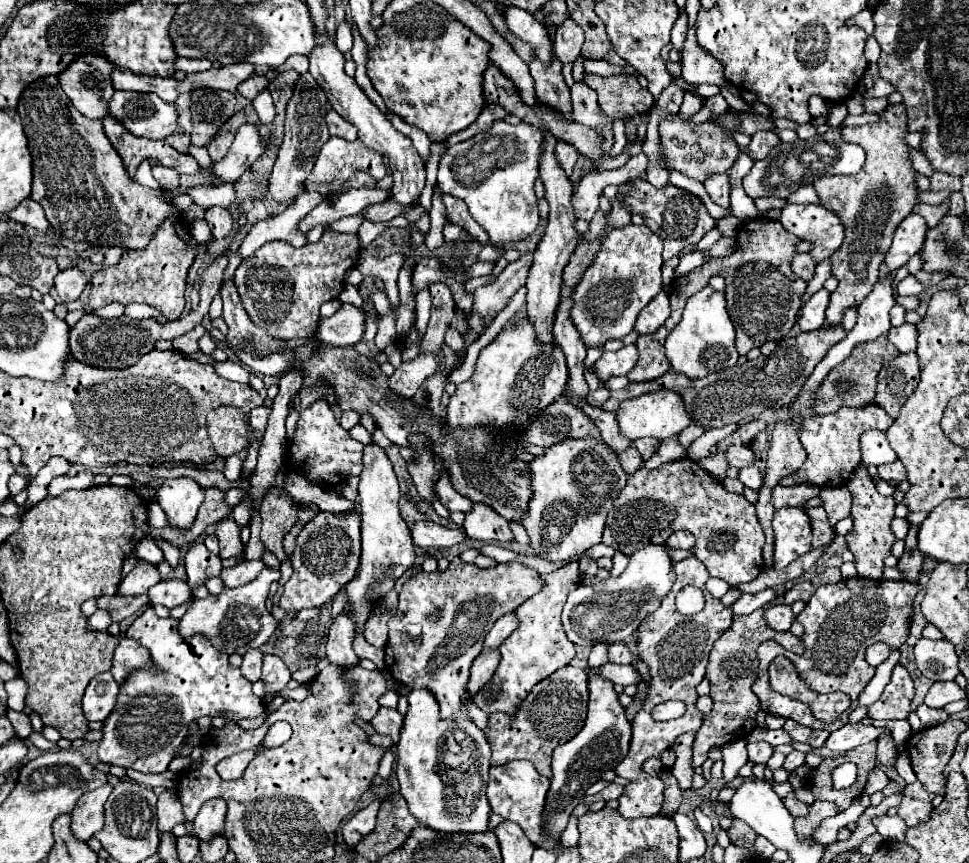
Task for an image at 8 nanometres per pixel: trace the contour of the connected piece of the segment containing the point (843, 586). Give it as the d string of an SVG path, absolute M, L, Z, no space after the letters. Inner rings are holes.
M853 577L853 579L845 579L841 583L835 583L835 585L821 585L815 595L809 599L809 603L805 605L805 609L797 615L797 621L803 625L803 647L805 647L805 653L803 655L797 655L797 653L791 653L787 651L785 647L781 647L779 643L775 641L765 641L757 647L757 657L759 657L759 671L757 671L757 679L753 683L753 693L759 697L759 703L761 703L761 709L771 713L771 715L779 715L779 717L785 717L785 719L793 719L805 727L811 727L811 729L827 729L829 733L837 731L839 727L845 725L847 721L847 715L849 715L849 709L855 709L857 707L857 699L863 691L863 687L871 681L871 677L875 675L875 667L871 667L867 661L865 661L865 649L877 641L885 641L891 649L895 647L901 647L907 637L909 637L909 617L911 617L911 607L913 607L913 599L917 595L917 585L909 585L907 581L869 581L869 579L861 579L861 577ZM775 657L787 657L789 661L793 661L797 673L801 675L801 679L817 693L831 693L831 691L843 691L851 697L851 707L841 715L841 721L833 721L831 725L829 723L821 723L821 721L815 721L815 717L801 705L797 703L795 699L789 699L789 697L775 697L775 691L769 687L769 677L767 677L767 667L769 663L775 659Z

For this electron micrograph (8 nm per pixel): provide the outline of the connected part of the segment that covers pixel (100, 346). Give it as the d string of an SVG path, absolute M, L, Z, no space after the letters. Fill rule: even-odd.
M221 255L217 257L209 267L207 271L203 273L203 285L201 285L201 303L195 311L191 311L187 317L181 317L181 319L175 319L175 321L167 321L163 325L157 323L157 319L149 317L149 319L129 319L129 317L117 317L117 319L99 319L97 315L93 313L85 313L79 323L71 329L71 353L73 353L73 359L77 361L83 361L87 365L93 365L93 367L103 367L103 369L123 369L127 365L133 365L141 359L141 355L149 353L153 347L155 347L155 341L157 339L169 339L173 341L175 337L191 331L197 323L201 323L203 315L209 311L209 305L211 305L211 299L213 295L219 291L219 285L221 285L221 279L223 279L223 269L227 265L227 255Z

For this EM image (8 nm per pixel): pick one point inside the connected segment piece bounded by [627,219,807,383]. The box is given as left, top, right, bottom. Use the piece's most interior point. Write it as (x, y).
(763, 295)

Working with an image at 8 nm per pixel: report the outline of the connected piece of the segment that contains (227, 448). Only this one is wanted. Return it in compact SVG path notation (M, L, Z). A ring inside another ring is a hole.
M219 407L209 413L207 417L207 429L209 439L213 441L213 447L217 455L231 455L235 451L241 451L249 441L245 439L249 423L245 423L243 413L233 407Z

